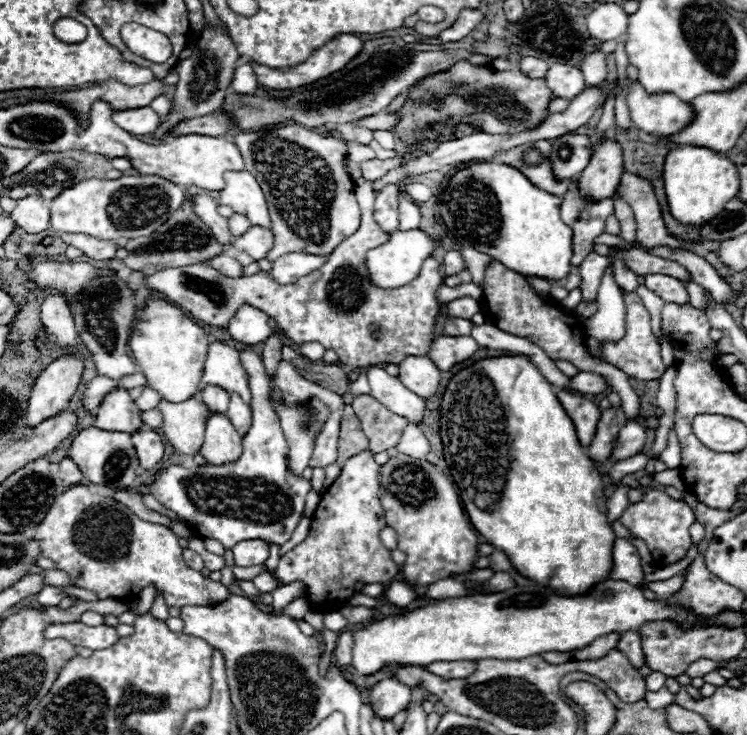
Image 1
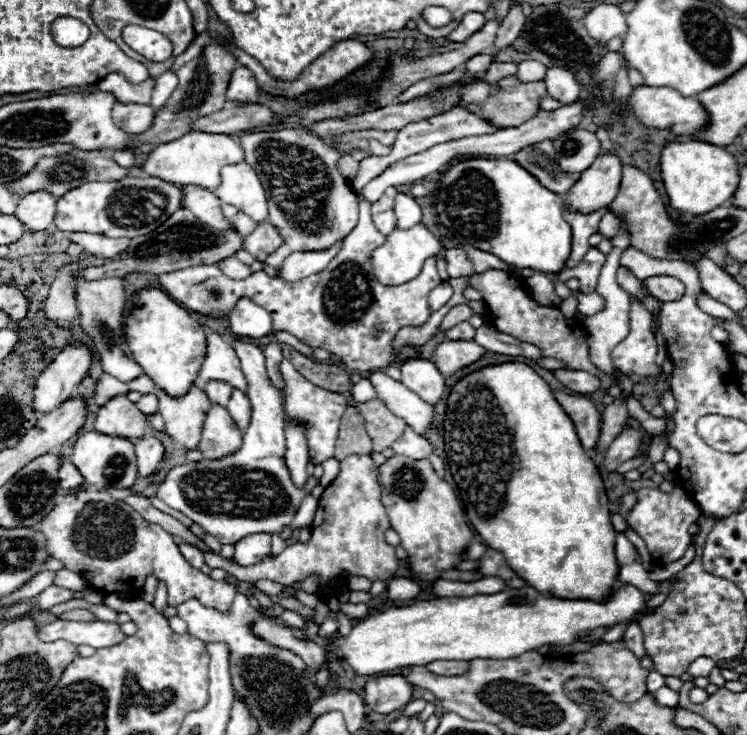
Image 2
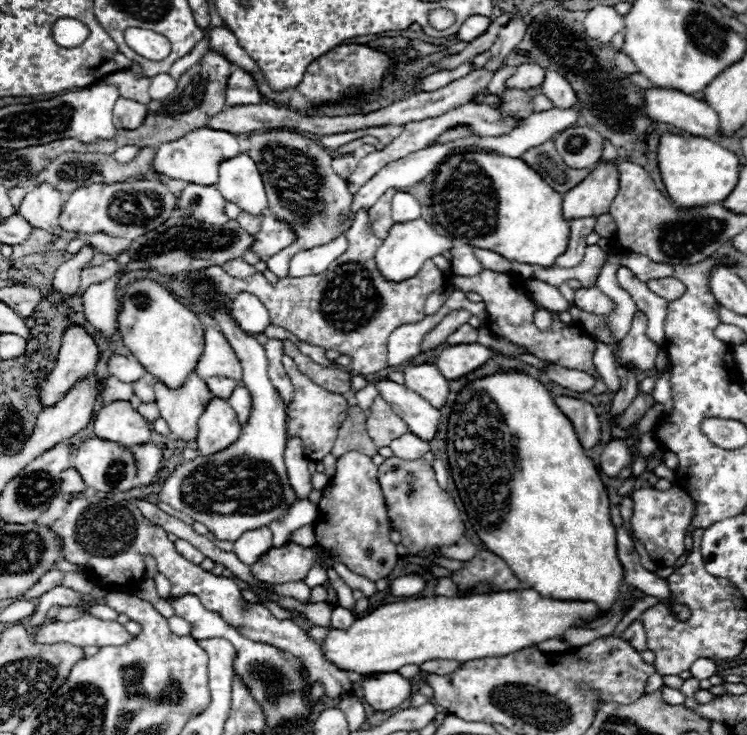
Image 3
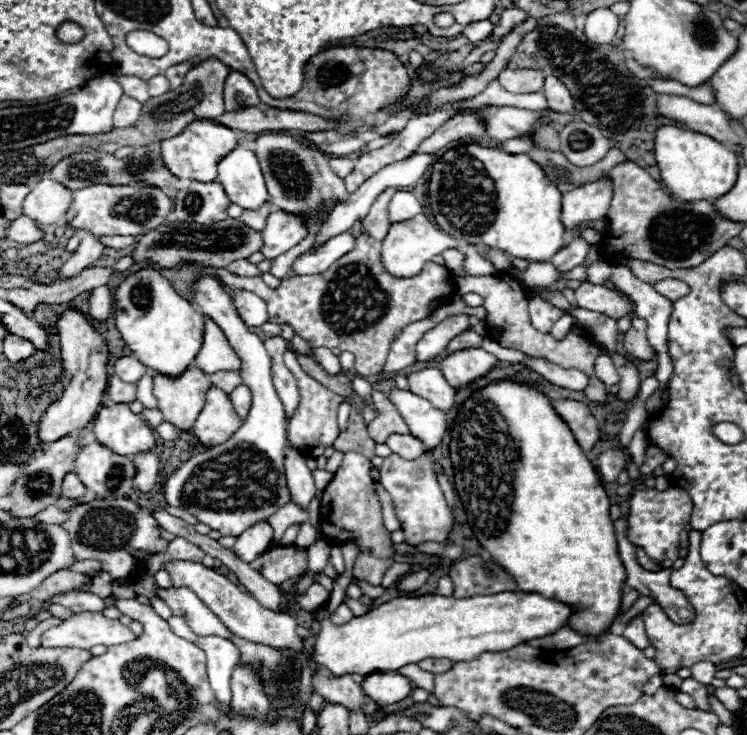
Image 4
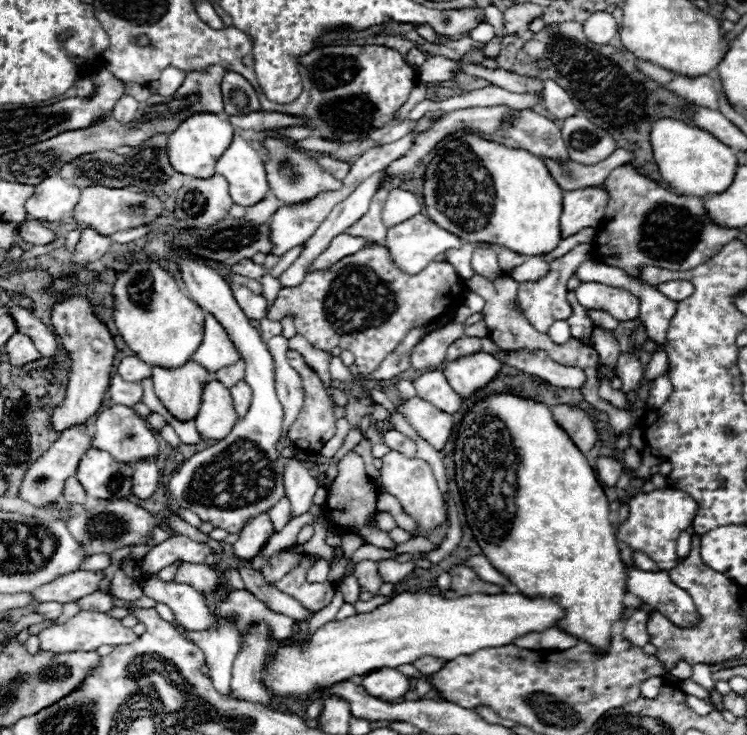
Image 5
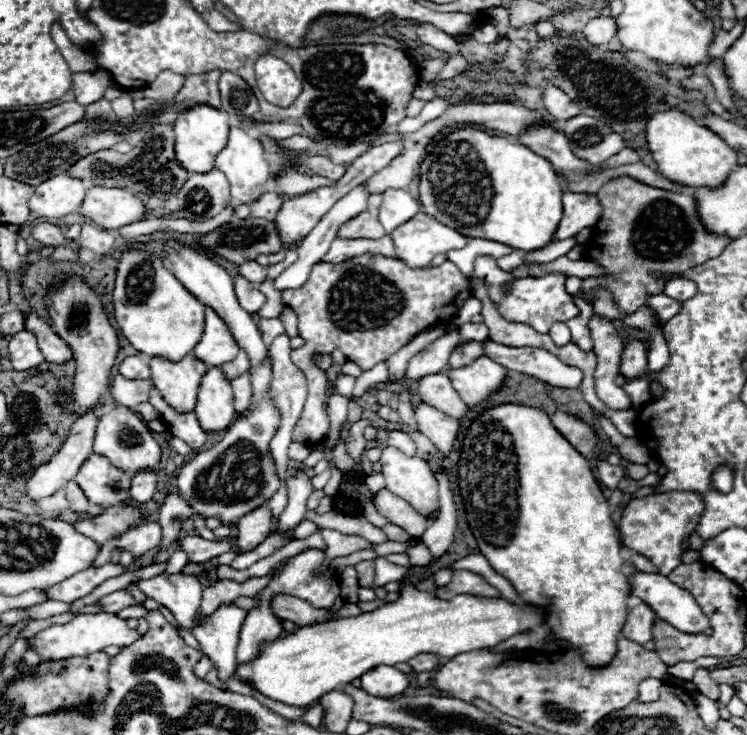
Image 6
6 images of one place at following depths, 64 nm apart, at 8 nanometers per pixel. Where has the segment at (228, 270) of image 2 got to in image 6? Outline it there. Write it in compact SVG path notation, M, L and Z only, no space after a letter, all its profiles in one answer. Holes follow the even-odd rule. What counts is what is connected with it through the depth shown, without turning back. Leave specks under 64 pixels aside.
M244 262L244 264L240 264L238 266L238 272L240 272L240 276L244 276L246 280L250 280L250 282L256 282L256 284L262 284L268 276L266 276L266 268L264 266L260 266L258 262Z

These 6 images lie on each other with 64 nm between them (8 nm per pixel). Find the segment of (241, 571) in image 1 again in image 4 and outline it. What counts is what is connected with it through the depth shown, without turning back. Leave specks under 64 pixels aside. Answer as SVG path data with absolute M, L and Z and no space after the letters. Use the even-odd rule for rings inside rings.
M346 452L342 466L336 470L332 482L326 486L322 496L322 534L326 540L354 540L360 546L360 552L354 563L354 576L366 580L372 586L382 584L386 568L394 562L390 558L390 532L382 524L382 508L376 494L376 484L370 478L370 462L358 452ZM290 546L290 552L282 552L282 548L272 548L252 560L250 566L258 570L272 584L280 584L286 578L294 578L298 574L306 574L308 570L308 552L298 546Z

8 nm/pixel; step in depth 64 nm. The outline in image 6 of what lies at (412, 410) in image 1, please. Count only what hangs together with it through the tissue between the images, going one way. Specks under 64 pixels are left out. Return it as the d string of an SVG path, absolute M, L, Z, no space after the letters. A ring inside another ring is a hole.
M420 404L414 412L418 426L422 434L426 434L442 452L450 452L454 446L454 440L458 436L460 422L436 408L430 408L428 404Z

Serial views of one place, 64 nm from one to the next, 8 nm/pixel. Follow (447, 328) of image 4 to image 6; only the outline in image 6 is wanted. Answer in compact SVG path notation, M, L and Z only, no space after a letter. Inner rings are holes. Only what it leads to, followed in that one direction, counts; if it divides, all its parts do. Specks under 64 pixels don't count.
M446 332L442 338L438 338L436 342L432 342L428 348L424 348L422 352L418 352L406 368L406 378L410 382L420 382L422 376L434 374L434 372L442 372L448 366L448 358L452 348L462 340L460 332Z

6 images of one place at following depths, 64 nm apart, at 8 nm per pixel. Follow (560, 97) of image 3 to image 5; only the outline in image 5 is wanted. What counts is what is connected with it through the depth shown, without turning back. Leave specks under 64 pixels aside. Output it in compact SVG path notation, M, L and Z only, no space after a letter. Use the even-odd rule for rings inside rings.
M546 80L544 82L544 90L542 90L542 98L544 98L544 106L546 110L556 118L556 120L564 120L574 116L578 110L572 102L572 98L566 94L564 88L560 88L554 80Z

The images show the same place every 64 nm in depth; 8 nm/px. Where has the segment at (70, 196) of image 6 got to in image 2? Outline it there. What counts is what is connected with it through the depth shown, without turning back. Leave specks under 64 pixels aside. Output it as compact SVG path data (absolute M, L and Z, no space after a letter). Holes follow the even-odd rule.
M44 190L30 192L20 198L14 216L30 232L46 230L46 228L52 228L54 224L54 212L56 212L54 204L56 202L58 202L58 196L50 196L50 192L44 192Z

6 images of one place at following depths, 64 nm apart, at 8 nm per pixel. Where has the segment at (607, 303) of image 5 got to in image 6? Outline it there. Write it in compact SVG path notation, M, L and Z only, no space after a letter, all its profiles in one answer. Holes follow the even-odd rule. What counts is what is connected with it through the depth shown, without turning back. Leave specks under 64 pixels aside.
M616 178L600 188L598 200L602 204L602 218L596 224L596 238L592 234L588 244L584 246L584 258L606 268L606 276L590 276L590 280L584 280L582 288L584 288L584 292L588 292L596 286L610 288L614 292L616 304L620 306L622 312L636 312L642 304L646 304L648 296L660 294L664 284L670 278L678 278L682 272L686 272L698 264L704 264L710 258L720 256L722 250L726 248L726 244L730 242L728 236L718 238L704 230L704 226L696 214L694 198L692 198L692 194L686 194L686 192L682 192L682 194L668 192L668 190L640 184L630 178Z

